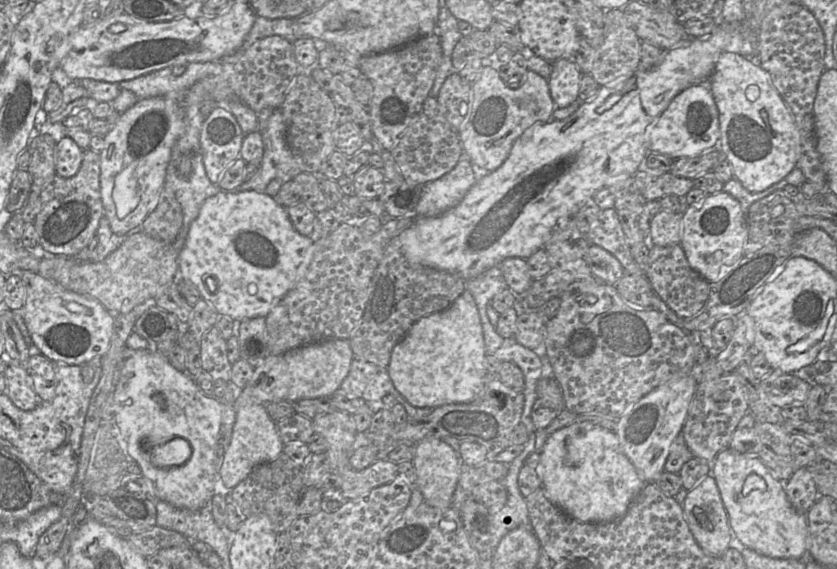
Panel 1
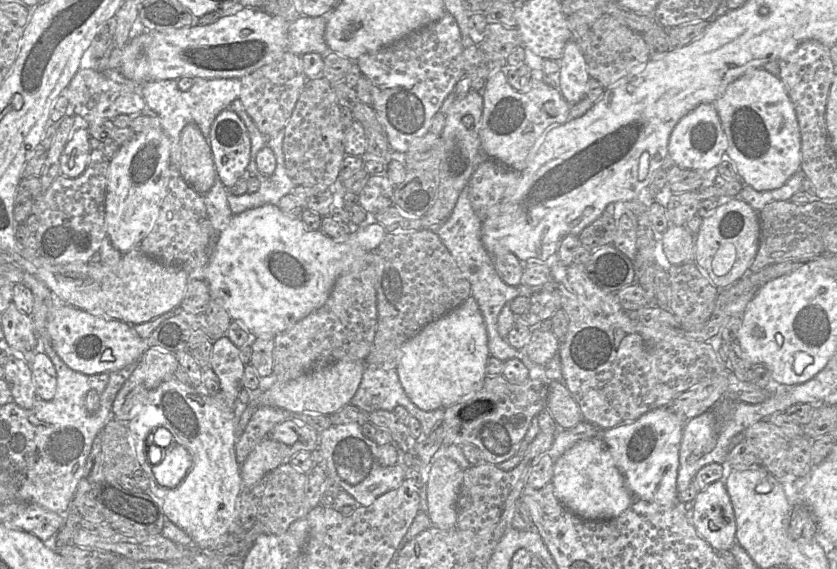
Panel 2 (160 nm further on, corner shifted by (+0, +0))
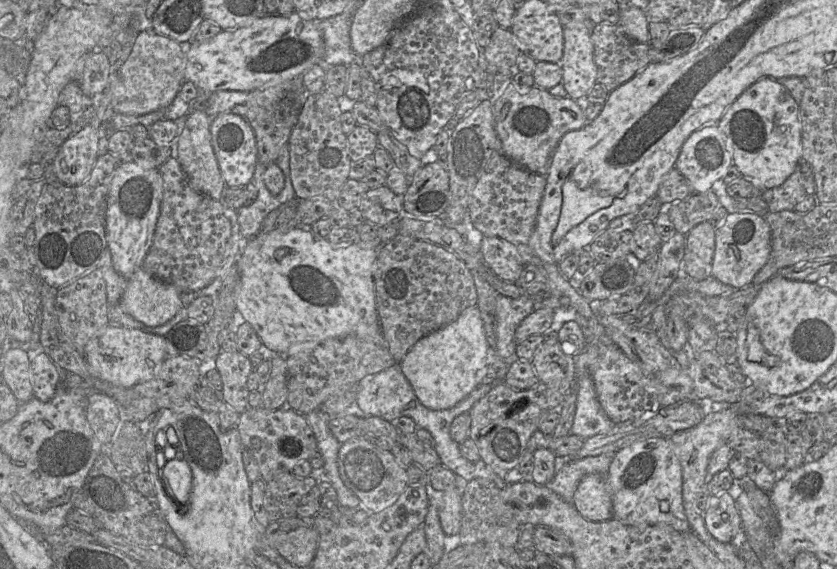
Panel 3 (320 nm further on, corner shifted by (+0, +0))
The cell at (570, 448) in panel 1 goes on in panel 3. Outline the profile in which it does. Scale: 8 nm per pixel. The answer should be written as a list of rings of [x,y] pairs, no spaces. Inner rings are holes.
[[[585,475],[579,482],[571,503],[590,521],[602,522],[614,517],[606,475]]]

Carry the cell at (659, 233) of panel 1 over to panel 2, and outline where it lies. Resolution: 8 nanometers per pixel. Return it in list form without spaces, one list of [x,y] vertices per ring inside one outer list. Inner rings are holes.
[[[670,224],[661,239],[664,253],[672,265],[695,261],[694,236],[685,226]]]

